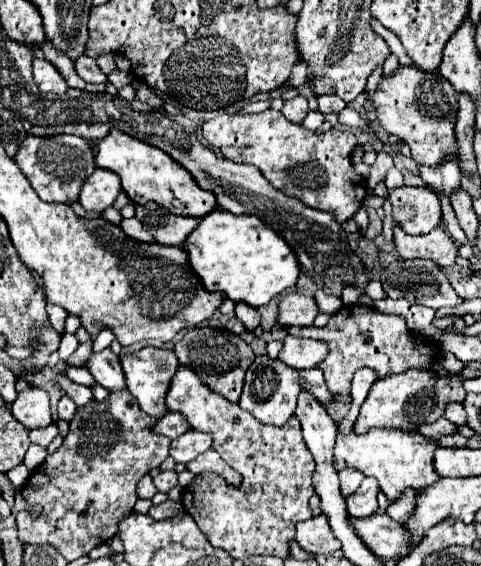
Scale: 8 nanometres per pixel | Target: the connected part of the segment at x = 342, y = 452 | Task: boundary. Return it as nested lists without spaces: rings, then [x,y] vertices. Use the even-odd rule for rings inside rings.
[[[369,429],[367,433],[359,435],[355,431],[351,433],[339,433],[335,437],[335,451],[333,451],[333,465],[335,471],[341,471],[345,467],[355,467],[363,475],[377,477],[381,491],[387,495],[387,499],[397,499],[403,489],[413,487],[419,491],[419,487],[427,487],[437,481],[437,475],[431,467],[431,455],[437,447],[429,443],[419,433],[405,433],[395,429]]]

